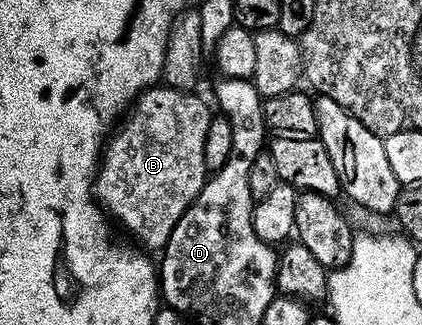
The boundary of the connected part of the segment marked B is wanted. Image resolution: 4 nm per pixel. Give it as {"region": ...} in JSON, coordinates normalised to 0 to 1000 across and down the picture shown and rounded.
{"region":[[[365,262],[325,295],[310,329],[310,351],[284,369],[287,403],[270,400],[256,418],[230,517],[225,609],[270,677],[277,671],[327,735],[322,745],[336,763],[389,763],[396,729],[405,729],[405,705],[415,705],[424,668],[434,668],[438,646],[483,582],[491,529],[481,495],[481,434],[491,434],[491,385],[498,363],[500,329],[495,342],[493,323],[467,286]]]}

